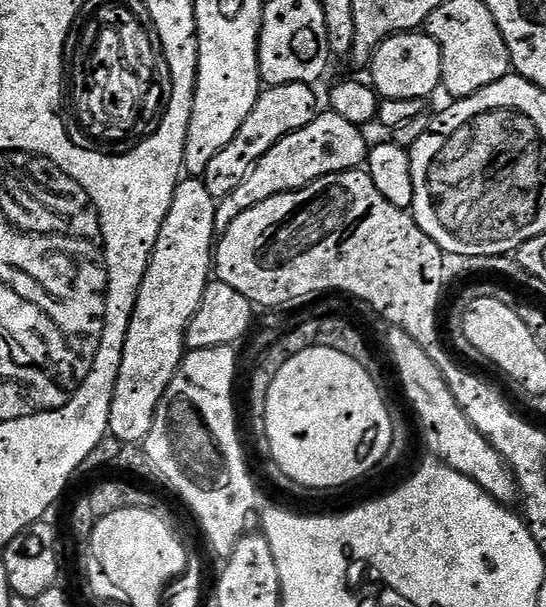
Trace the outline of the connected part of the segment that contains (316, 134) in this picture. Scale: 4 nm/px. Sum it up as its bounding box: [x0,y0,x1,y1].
[216,110,370,234]

